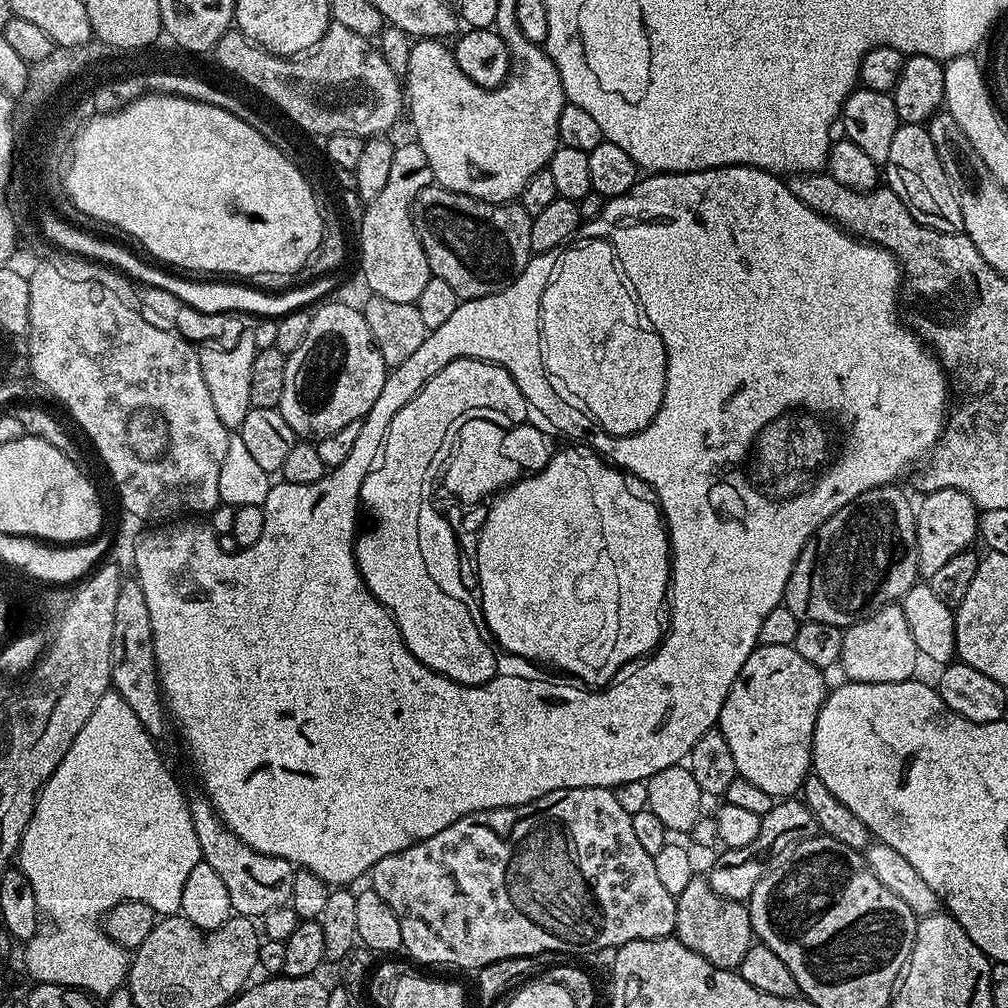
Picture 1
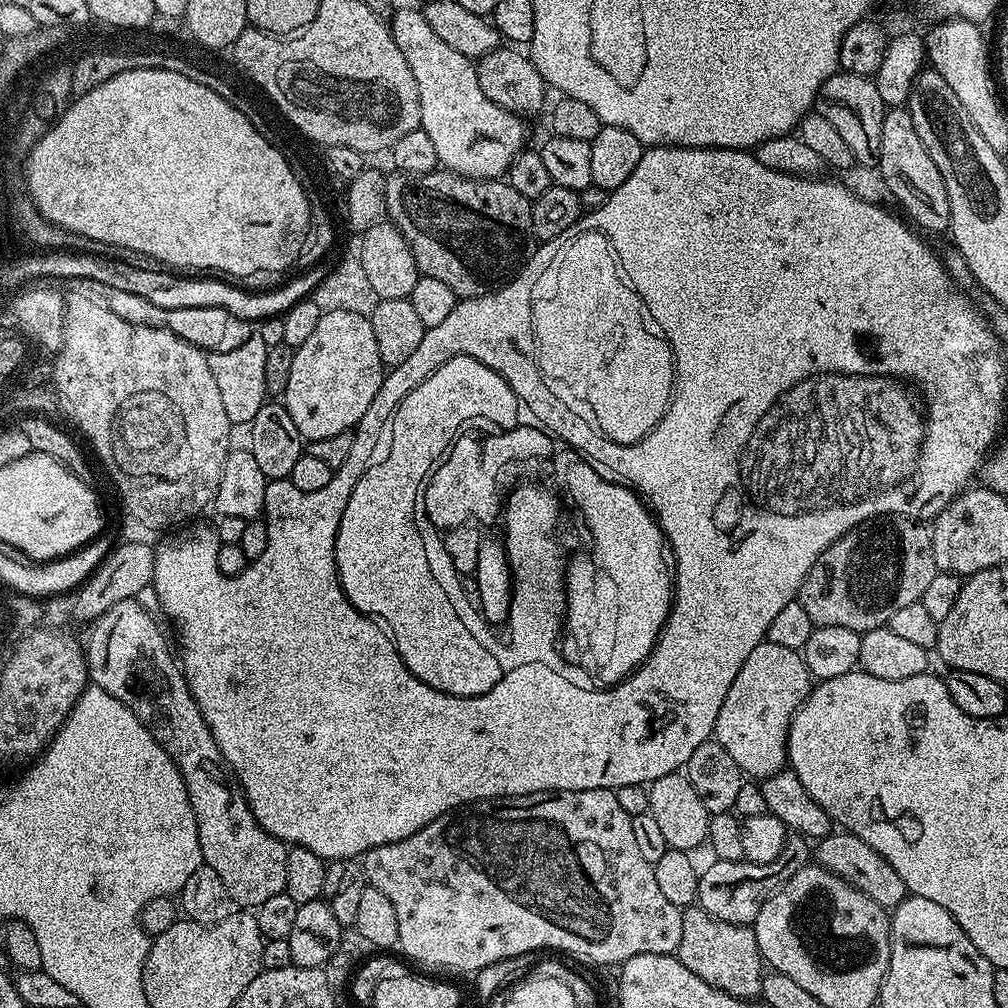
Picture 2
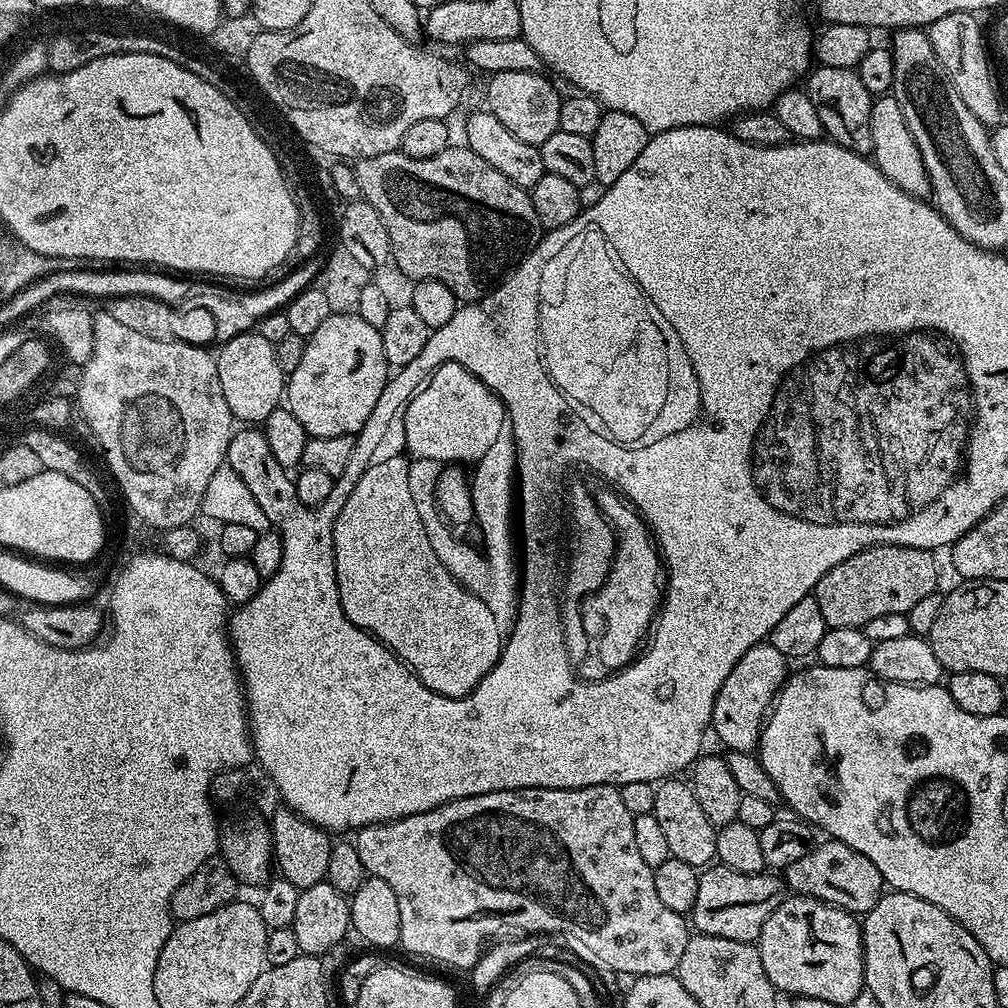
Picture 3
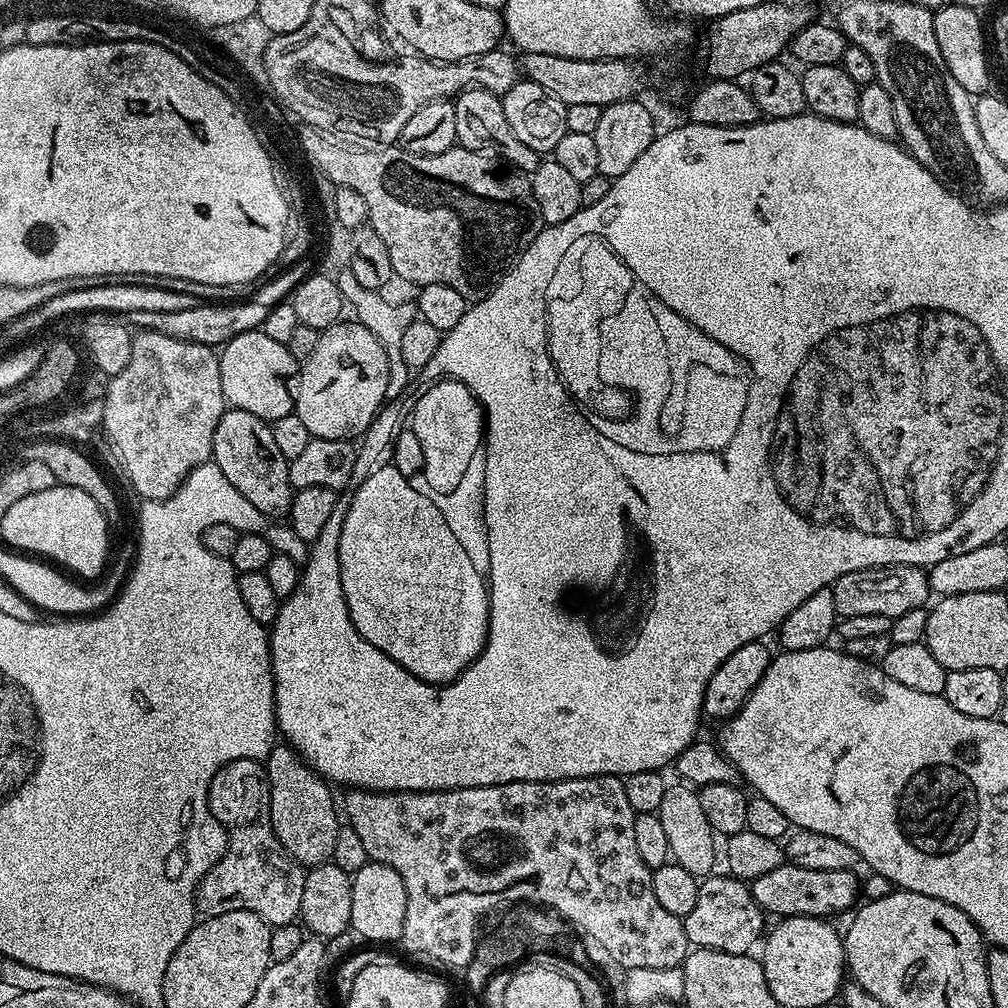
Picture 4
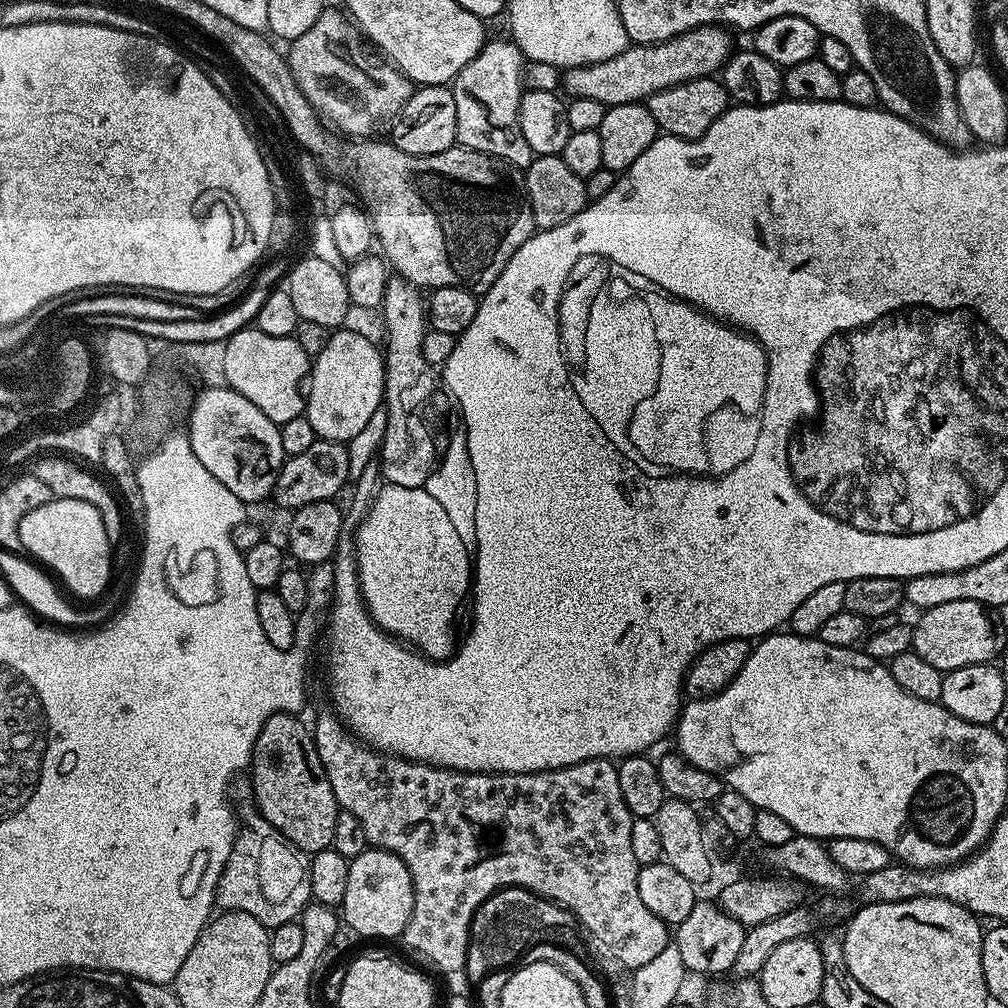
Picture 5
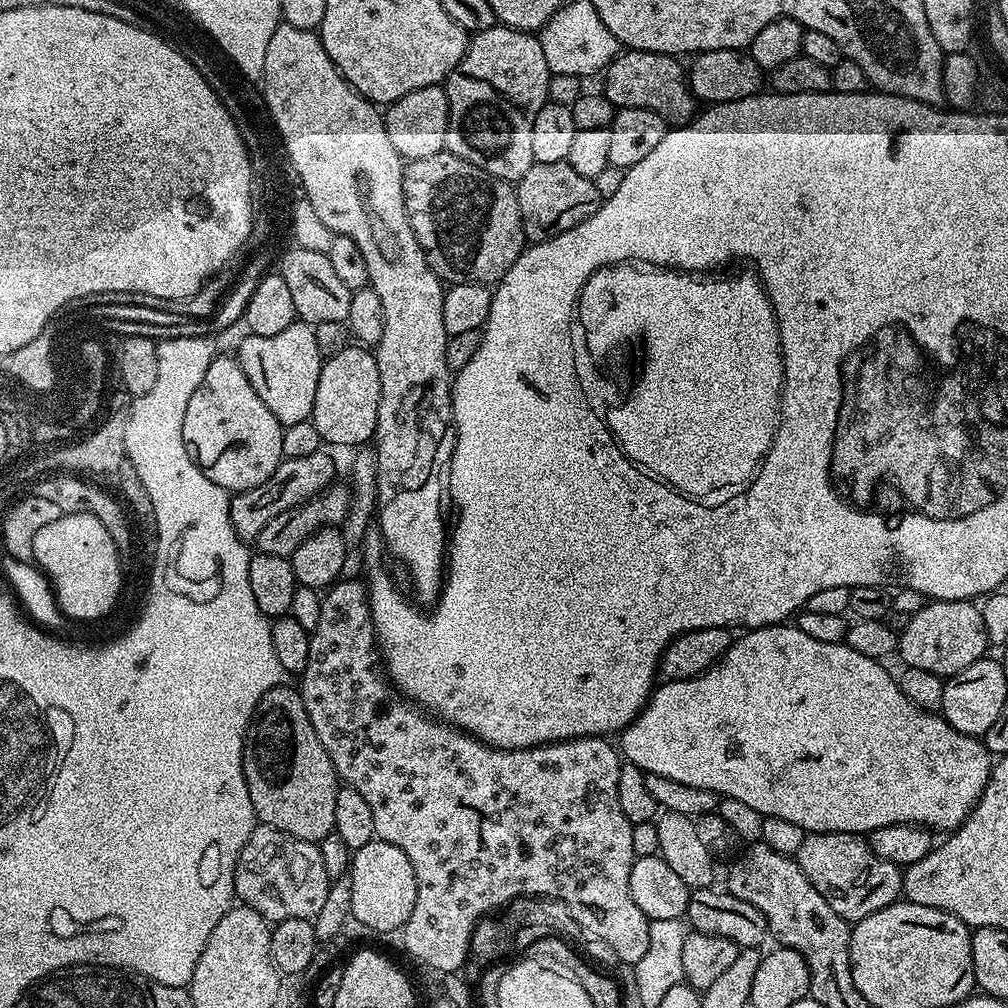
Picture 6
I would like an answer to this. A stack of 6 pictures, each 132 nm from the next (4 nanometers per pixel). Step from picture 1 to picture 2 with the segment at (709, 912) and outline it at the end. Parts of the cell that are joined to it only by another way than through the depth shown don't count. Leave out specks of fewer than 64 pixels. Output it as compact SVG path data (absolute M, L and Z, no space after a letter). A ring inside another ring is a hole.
M699 906L685 908L682 911L682 942L676 947L675 955L686 970L693 971L702 982L710 982L710 986L726 994L740 1000L752 1000L760 995L766 965L758 950L755 927L722 922Z

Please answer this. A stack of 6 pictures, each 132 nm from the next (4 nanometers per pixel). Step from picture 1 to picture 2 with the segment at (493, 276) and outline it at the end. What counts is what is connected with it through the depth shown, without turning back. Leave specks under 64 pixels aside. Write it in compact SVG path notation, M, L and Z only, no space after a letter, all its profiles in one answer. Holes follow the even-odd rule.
M447 170L395 175L389 175L384 181L384 210L387 219L406 238L421 276L438 278L450 286L450 290L454 290L457 298L469 300L496 292L520 275L526 266L527 260L524 259L528 256L528 240L533 239L532 201L518 194L518 190L514 190L507 179L467 180Z

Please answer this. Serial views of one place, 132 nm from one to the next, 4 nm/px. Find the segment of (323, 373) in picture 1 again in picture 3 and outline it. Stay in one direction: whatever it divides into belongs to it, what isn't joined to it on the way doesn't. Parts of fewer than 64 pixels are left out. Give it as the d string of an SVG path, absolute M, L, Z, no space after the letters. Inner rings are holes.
M335 313L305 339L302 362L298 362L294 371L287 373L286 407L294 414L294 418L298 418L298 422L302 422L309 437L355 436L362 430L366 418L370 418L370 410L374 410L374 405L378 403L389 375L386 354L382 354L380 329L364 321L360 315Z

